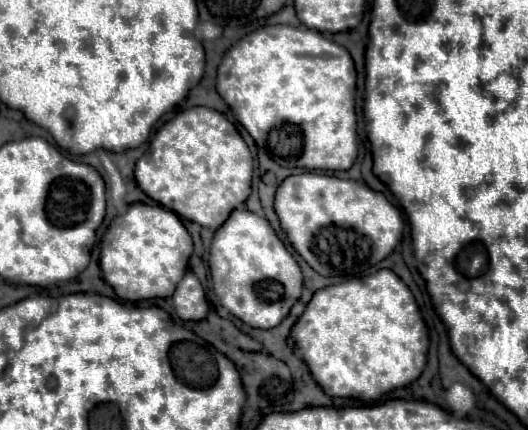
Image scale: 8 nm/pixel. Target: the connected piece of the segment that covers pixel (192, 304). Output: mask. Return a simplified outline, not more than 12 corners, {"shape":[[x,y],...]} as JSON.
{"shape":[[186,272],[172,304],[182,320],[204,320],[206,302],[200,280]]}

